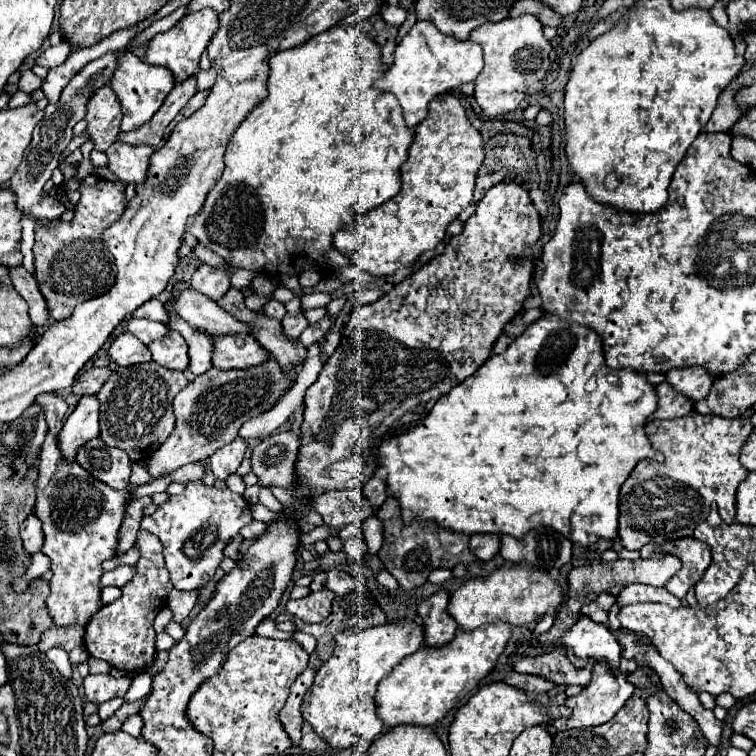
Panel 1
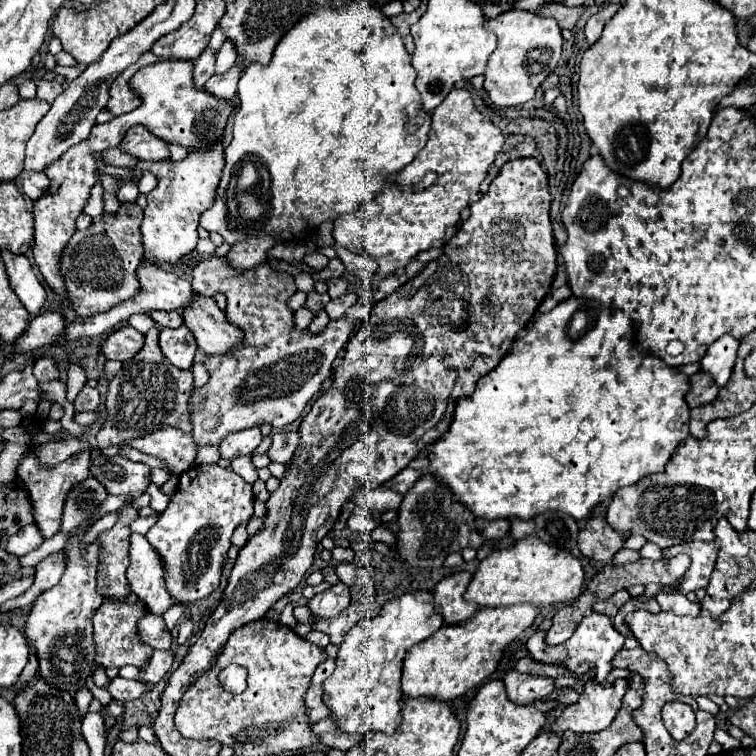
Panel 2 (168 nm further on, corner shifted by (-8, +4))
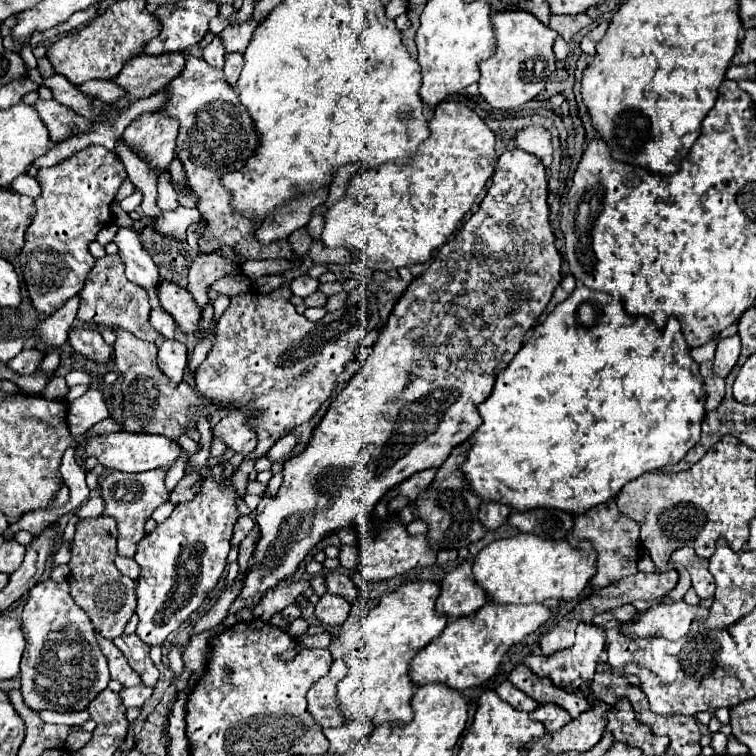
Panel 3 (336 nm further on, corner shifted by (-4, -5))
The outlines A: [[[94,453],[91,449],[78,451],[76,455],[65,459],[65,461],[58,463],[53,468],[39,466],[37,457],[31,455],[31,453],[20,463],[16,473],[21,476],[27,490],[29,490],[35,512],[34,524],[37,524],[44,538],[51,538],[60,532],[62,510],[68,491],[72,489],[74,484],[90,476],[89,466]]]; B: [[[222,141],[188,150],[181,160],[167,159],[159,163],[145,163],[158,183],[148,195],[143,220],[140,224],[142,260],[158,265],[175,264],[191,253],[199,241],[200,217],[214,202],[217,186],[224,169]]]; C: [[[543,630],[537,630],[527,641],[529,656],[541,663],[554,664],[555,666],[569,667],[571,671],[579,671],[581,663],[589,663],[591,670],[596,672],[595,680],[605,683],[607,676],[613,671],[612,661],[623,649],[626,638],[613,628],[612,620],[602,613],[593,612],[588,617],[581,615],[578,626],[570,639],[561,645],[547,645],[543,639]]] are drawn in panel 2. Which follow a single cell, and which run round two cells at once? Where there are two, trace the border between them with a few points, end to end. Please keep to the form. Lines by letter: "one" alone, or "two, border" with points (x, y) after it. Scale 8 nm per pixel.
A: one
B: one
C: one

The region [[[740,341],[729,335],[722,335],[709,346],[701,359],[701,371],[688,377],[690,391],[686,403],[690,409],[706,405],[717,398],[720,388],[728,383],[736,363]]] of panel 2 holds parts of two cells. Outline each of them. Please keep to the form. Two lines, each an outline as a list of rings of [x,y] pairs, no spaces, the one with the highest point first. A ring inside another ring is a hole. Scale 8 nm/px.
[[[722,335],[709,346],[707,353],[701,359],[701,372],[706,372],[717,387],[724,387],[728,383],[736,363],[740,341],[729,335]]]
[[[701,371],[688,377],[688,384],[690,391],[687,391],[686,403],[690,409],[711,403],[717,398],[720,390],[714,380],[711,380],[706,372]]]

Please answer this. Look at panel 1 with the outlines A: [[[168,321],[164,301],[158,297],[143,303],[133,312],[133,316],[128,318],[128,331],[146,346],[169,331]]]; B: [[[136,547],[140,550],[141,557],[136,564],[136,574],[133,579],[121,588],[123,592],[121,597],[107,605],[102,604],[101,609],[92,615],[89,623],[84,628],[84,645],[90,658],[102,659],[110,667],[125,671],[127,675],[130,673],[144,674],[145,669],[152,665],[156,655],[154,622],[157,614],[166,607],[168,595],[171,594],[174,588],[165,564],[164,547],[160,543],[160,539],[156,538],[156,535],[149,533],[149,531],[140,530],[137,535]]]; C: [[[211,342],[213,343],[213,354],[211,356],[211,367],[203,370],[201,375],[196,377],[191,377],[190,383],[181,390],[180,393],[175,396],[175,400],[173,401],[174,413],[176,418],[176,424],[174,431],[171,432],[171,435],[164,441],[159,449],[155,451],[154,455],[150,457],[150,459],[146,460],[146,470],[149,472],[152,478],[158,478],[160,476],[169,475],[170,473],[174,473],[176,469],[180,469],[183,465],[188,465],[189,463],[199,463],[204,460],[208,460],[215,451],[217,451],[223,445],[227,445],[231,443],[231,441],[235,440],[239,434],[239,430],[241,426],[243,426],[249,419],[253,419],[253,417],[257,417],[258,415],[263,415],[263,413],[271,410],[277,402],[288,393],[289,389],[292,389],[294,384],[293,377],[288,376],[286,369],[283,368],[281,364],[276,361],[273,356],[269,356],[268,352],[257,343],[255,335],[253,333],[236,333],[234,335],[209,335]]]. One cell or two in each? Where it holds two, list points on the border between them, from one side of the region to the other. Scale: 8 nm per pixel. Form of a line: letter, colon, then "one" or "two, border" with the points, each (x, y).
A: two, border (132, 316), (144, 317), (163, 322), (167, 325)
B: one
C: two, border (269, 356), (259, 364), (244, 368), (224, 370), (217, 366), (211, 367)

